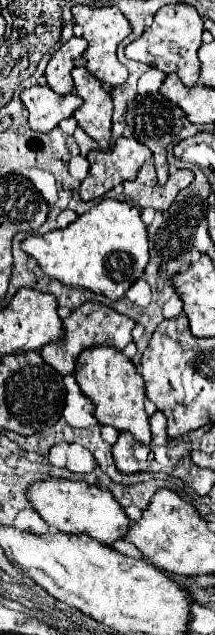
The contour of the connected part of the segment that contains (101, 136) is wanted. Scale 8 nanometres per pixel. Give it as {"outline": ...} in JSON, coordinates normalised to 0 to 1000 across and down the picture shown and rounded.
{"outline":[[[340,107],[330,117],[349,126],[349,148],[386,154],[386,167],[340,180],[340,186],[470,233],[507,233],[526,180],[516,148],[488,145],[470,129],[395,107]]]}

